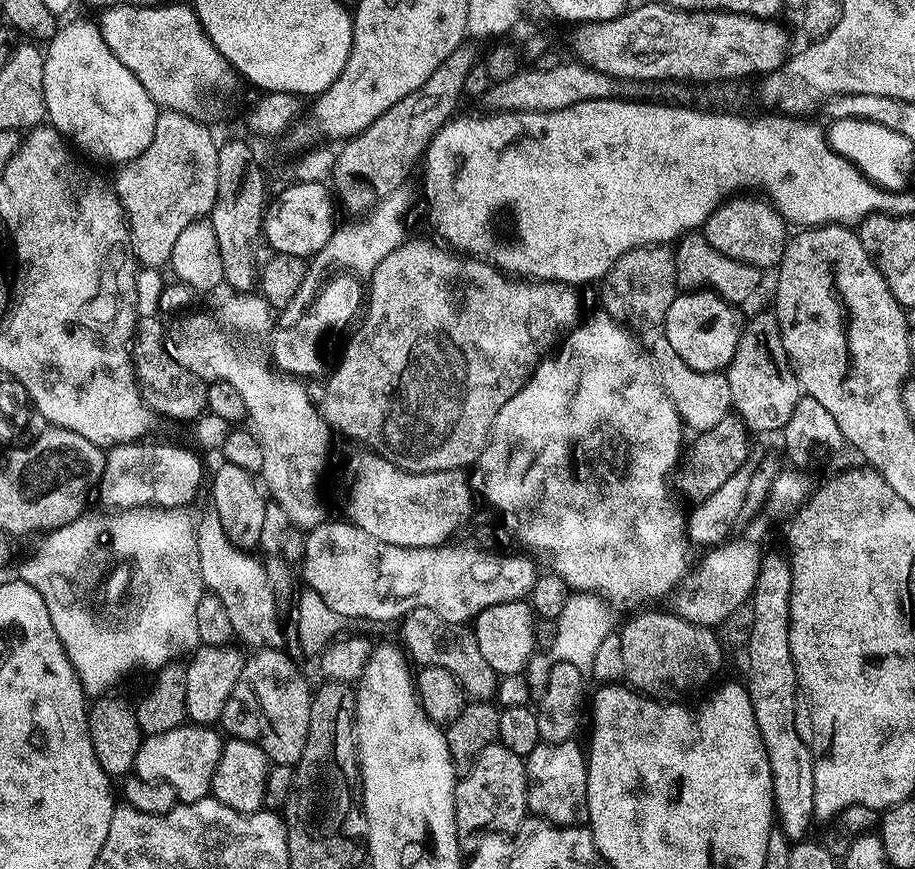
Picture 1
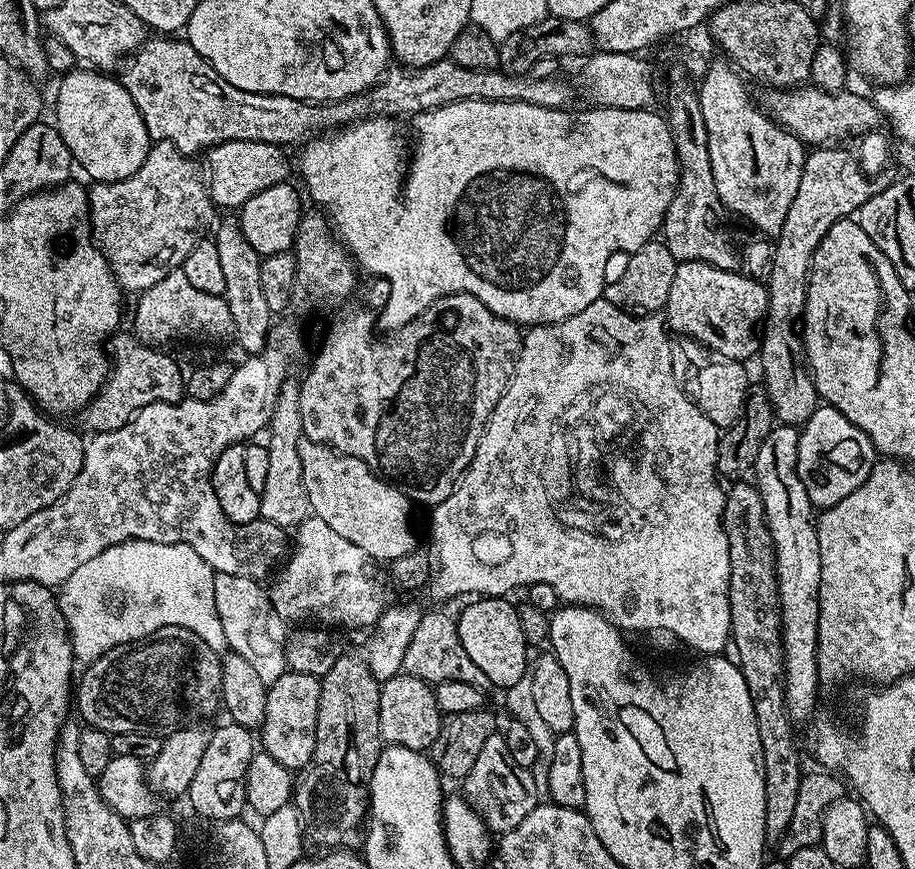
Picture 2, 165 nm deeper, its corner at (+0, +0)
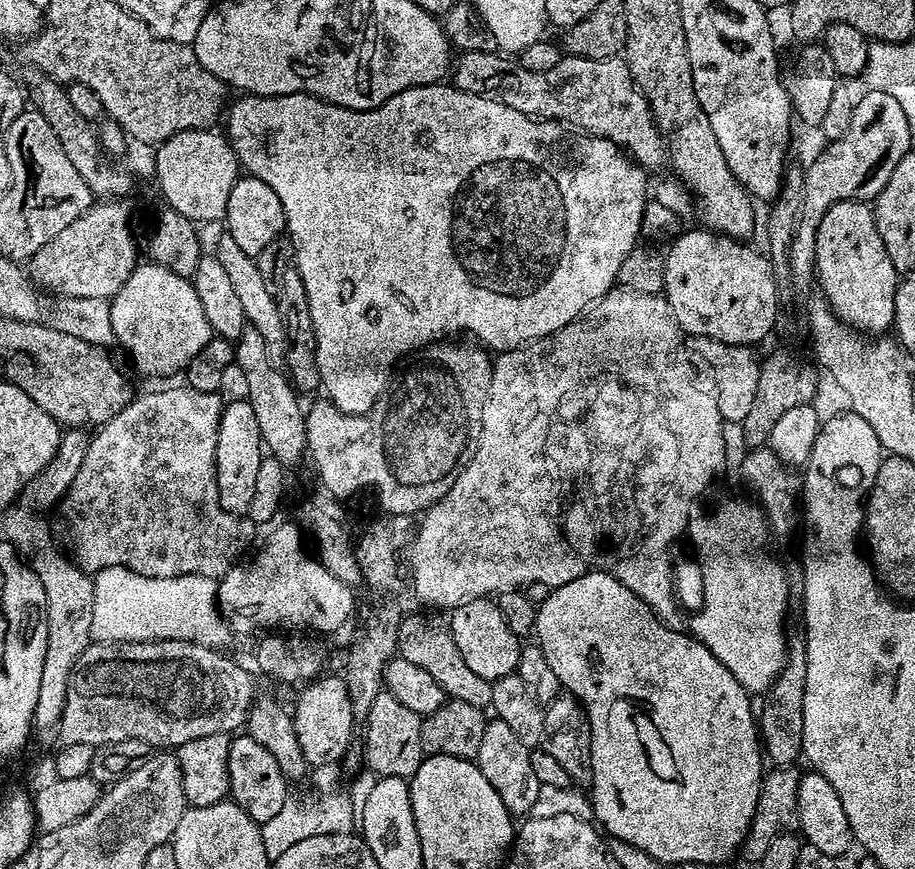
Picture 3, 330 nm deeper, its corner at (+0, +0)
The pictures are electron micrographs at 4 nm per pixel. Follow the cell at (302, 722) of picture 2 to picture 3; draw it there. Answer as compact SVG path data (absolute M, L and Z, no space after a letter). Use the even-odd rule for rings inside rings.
M321 675L305 683L296 700L296 708L291 709L294 730L298 734L298 746L312 768L343 761L343 756L352 744L352 727L355 724L357 727L358 724L358 717L352 713L346 682L339 675L328 675Z

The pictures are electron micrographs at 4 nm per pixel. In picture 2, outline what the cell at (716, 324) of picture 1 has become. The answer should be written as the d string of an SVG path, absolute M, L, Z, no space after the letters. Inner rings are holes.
M686 260L677 263L674 283L670 285L670 298L666 305L666 324L673 333L693 336L700 344L705 344L717 357L726 360L747 361L747 356L755 357L758 352L758 329L768 311L768 290L761 281L739 272L718 270L706 262Z

